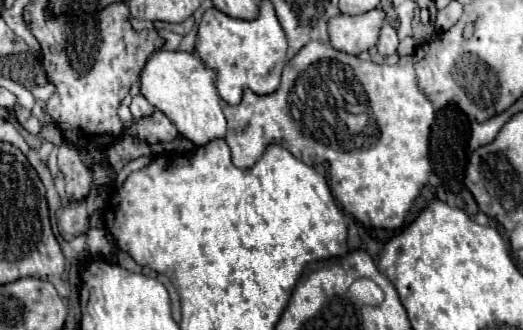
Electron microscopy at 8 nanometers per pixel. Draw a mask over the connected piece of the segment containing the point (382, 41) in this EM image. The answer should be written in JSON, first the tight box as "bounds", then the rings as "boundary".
{"bounds":[378,21,398,55],"boundary":[[[384,21],[382,23],[382,29],[380,29],[380,39],[378,39],[378,53],[380,55],[392,55],[392,53],[396,53],[396,47],[398,47],[398,37],[396,37],[396,29],[388,23],[388,21]]]}

